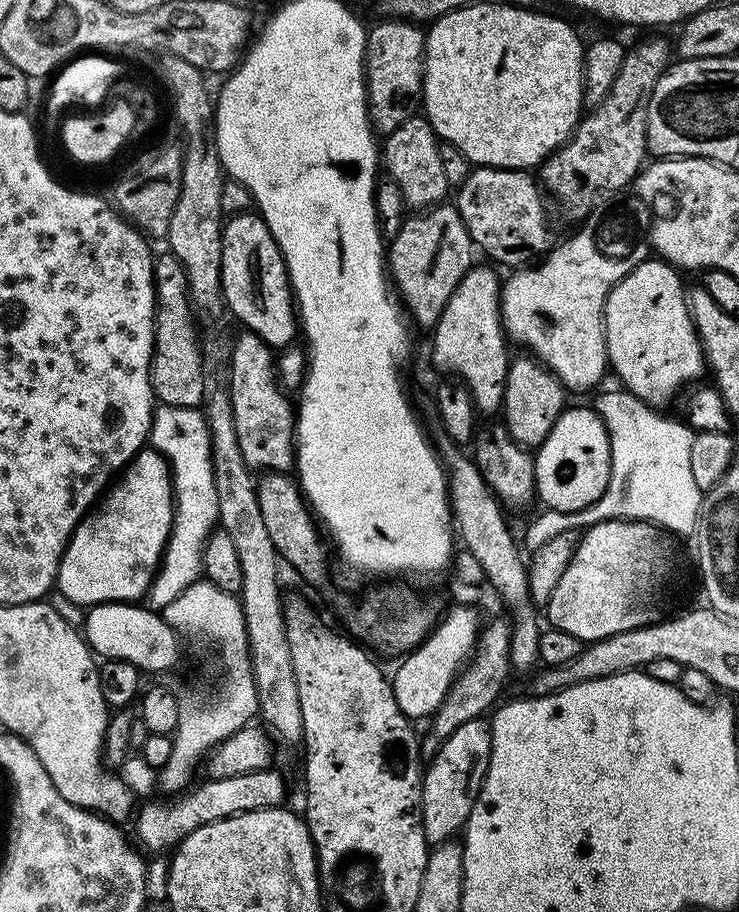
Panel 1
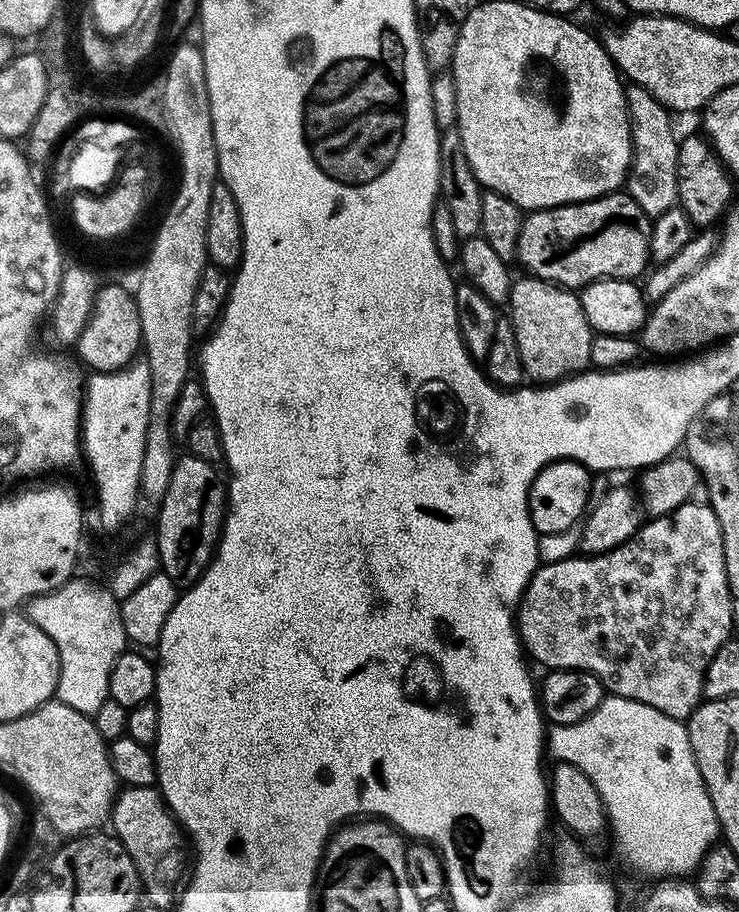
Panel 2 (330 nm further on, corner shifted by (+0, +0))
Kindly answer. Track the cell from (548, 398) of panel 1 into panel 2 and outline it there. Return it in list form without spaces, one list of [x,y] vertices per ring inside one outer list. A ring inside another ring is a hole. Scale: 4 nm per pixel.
[[[527,274],[513,279],[512,291],[509,292],[507,303],[512,304],[510,319],[514,326],[514,338],[518,338],[518,351],[522,353],[522,366],[525,377],[537,385],[555,384],[557,380],[567,380],[587,369],[592,364],[590,358],[590,346],[594,329],[582,310],[582,302],[579,295],[573,289],[558,284],[552,284],[549,280],[539,280],[536,276]]]

